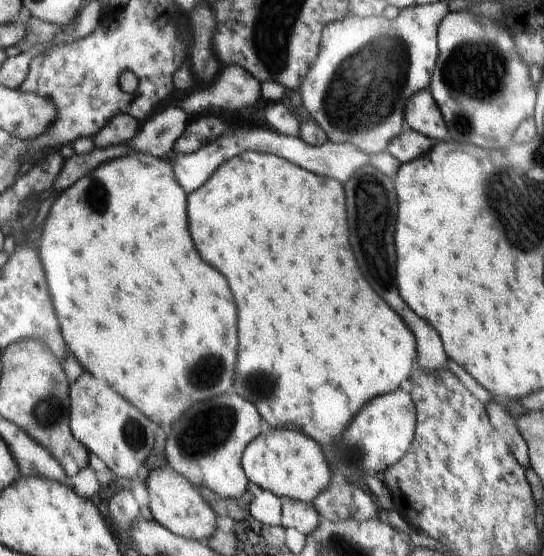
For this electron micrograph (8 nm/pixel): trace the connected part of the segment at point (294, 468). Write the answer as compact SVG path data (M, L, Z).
M267 422L259 426L257 438L247 445L241 466L247 478L263 490L270 490L279 498L296 499L307 504L312 503L332 481L325 454L313 438L295 430L275 430Z

